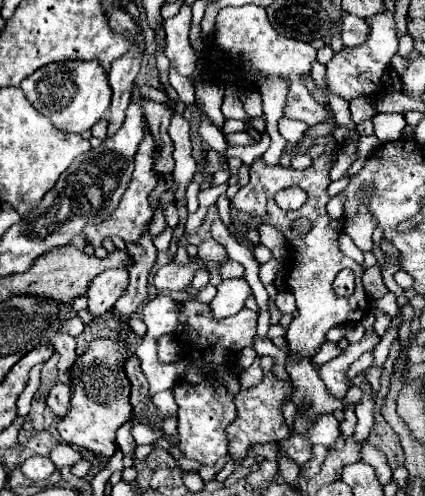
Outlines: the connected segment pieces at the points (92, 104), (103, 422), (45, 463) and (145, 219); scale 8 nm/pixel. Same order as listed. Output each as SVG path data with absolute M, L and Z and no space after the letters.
M68 60L68 64L46 64L44 68L32 72L20 84L24 96L32 106L62 132L82 134L90 130L98 120L106 116L110 106L112 88L108 84L108 74L96 60Z
M92 338L88 344L88 350L76 358L72 368L68 370L70 388L72 388L70 410L56 424L56 430L66 444L82 446L82 448L88 448L96 454L108 456L108 458L116 452L116 430L132 418L132 406L128 400L130 384L128 384L128 378L124 372L124 360L128 360L128 356L132 356L130 346L128 346L128 342L124 342L120 338Z
M32 456L20 464L20 472L30 480L46 480L54 472L54 464L46 456Z
M148 132L148 136L144 136L144 140L142 140L142 144L140 144L140 150L136 152L136 168L134 168L130 186L128 186L128 190L124 192L122 200L120 200L120 206L116 208L116 212L114 212L108 220L104 220L104 222L100 222L100 224L90 224L90 226L84 228L84 238L88 238L96 248L98 248L106 238L112 238L112 236L120 236L120 238L126 240L126 242L136 242L136 240L140 240L140 236L142 236L142 232L144 232L144 228L146 228L146 224L148 224L150 218L152 218L152 208L150 208L148 196L150 196L150 192L154 190L154 186L156 186L156 182L158 182L158 174L152 170L152 164L154 164L154 160L152 160L152 150L154 150L154 138L152 138L152 134Z

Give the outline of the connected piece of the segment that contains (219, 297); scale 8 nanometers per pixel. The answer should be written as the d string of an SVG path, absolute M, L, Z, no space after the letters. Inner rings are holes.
M232 278L232 280L222 280L216 286L216 296L210 302L214 318L224 318L240 312L244 308L246 298L252 294L252 288L244 278Z

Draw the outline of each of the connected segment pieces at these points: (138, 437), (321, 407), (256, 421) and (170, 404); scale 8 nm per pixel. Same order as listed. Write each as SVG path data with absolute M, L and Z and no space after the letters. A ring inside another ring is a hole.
M142 424L140 426L132 426L130 432L132 432L136 444L152 444L154 440L160 440L164 436L162 430L158 432L158 430L152 430L150 426L142 426Z
M288 356L286 360L286 370L292 378L294 384L294 396L292 400L300 406L302 402L308 400L308 416L298 416L294 422L294 432L302 434L308 432L308 428L316 422L316 418L320 414L326 412L334 412L334 410L344 410L344 404L340 398L330 398L324 382L320 378L316 378L316 370L310 362L310 358L302 358L302 360L292 360L292 356Z
M262 356L260 358L260 368L264 372L264 380L258 386L252 386L248 390L240 390L234 398L234 404L238 408L236 420L226 428L228 434L228 444L230 444L230 456L232 458L246 458L248 446L256 442L280 442L290 436L284 418L282 418L282 400L292 396L292 384L278 380L270 368L272 368L272 356Z
M170 390L168 392L158 392L156 396L152 396L152 402L156 404L158 414L160 414L162 420L166 418L166 414L174 414L176 416L176 402L174 402L174 396L172 396Z

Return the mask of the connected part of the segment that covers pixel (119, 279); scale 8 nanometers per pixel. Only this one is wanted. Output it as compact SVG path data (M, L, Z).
M118 268L118 270L106 270L102 274L98 274L86 296L88 296L88 312L98 318L102 316L104 312L112 310L116 300L124 294L128 286L128 272L124 268Z

